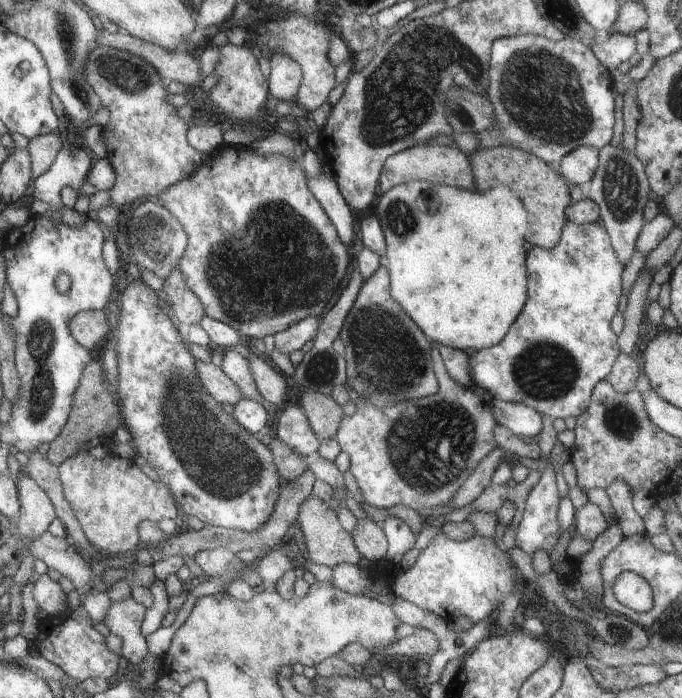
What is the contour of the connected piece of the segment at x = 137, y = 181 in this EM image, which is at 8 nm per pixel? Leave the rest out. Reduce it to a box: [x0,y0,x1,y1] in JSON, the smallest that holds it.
[86,45,208,207]

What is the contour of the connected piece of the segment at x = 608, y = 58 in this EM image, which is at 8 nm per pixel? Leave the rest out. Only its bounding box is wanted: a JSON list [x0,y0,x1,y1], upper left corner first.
[592,33,637,71]

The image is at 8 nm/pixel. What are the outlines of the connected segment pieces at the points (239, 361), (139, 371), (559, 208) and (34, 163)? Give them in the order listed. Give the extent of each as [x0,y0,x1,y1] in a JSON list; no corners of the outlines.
[[220,349,266,404],[114,273,280,533],[469,146,600,250],[26,132,63,178]]

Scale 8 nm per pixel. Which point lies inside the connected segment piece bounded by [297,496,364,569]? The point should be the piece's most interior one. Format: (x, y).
(328, 544)

